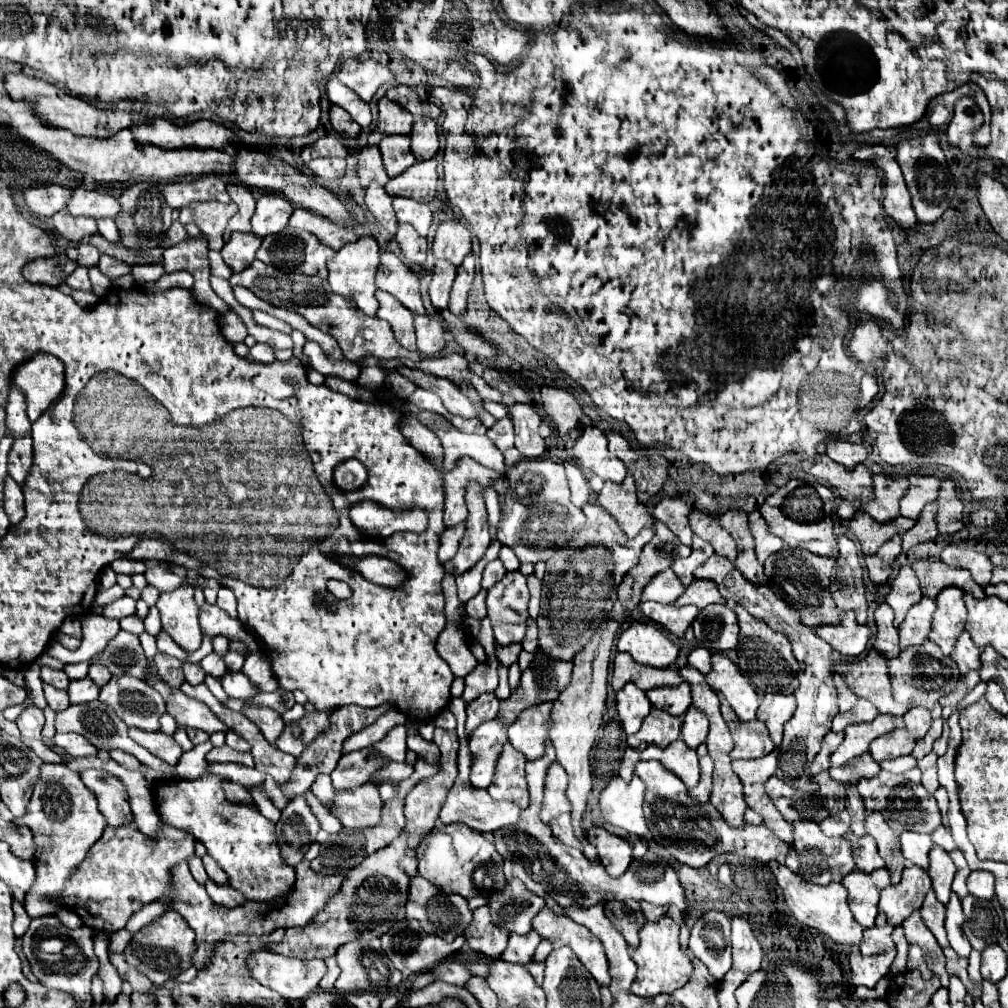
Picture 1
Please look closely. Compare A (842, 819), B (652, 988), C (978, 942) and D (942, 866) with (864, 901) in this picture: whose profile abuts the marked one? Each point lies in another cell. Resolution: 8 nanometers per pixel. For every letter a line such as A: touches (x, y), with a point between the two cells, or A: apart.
A: apart
B: apart
C: apart
D: apart

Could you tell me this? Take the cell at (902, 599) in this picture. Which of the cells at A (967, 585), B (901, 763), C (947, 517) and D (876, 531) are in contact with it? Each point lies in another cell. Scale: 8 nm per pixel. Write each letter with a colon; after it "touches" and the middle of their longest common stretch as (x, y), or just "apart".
A: touches (918, 580)
B: apart
C: apart
D: apart

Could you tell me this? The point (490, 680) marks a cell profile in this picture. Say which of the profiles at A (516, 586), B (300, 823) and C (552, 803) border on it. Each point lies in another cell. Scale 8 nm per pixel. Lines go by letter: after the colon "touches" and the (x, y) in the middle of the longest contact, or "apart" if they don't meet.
A: touches (492, 630)
B: apart
C: apart

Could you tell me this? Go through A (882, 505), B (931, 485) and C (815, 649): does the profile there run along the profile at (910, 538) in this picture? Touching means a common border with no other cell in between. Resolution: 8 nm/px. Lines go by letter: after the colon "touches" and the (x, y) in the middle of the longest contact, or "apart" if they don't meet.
A: apart
B: touches (923, 508)
C: apart

